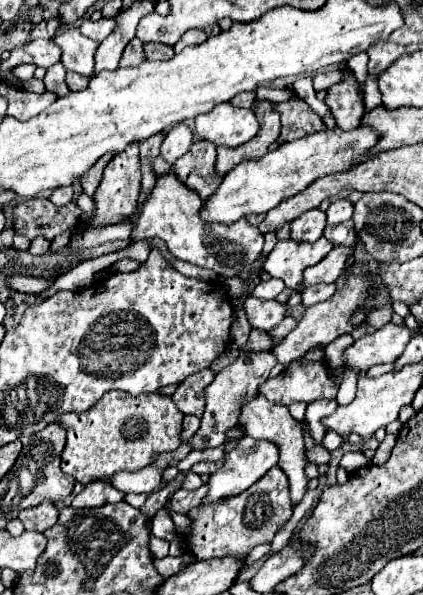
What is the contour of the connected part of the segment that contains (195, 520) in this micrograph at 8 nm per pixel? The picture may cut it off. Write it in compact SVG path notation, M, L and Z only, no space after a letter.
M273 466L261 480L257 480L251 488L241 492L239 496L221 500L219 504L205 504L191 508L185 516L191 520L191 534L185 538L185 550L191 552L197 560L209 560L209 558L223 558L223 556L237 556L237 554L249 554L257 544L271 542L277 530L283 528L283 524L291 518L293 504L289 498L289 480L283 474L279 466Z

